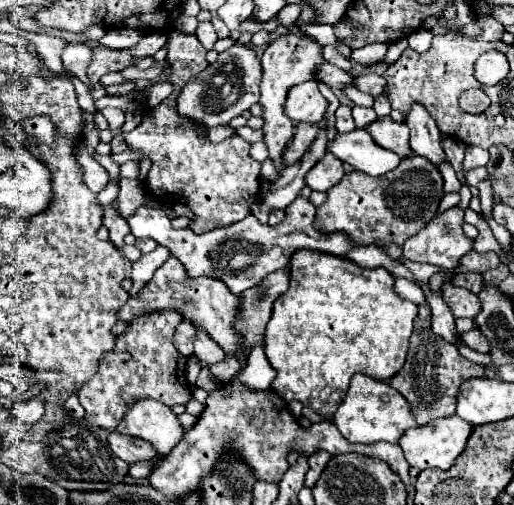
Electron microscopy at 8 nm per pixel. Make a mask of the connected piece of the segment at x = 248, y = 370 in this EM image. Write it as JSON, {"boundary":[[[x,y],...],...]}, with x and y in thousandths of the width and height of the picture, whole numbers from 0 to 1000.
{"boundary":[[[498,681],[490,685],[482,701],[482,725],[467,737],[467,756],[482,768],[514,768],[521,772],[529,764],[529,752],[537,749],[537,733],[525,725],[514,701],[514,685]]]}

